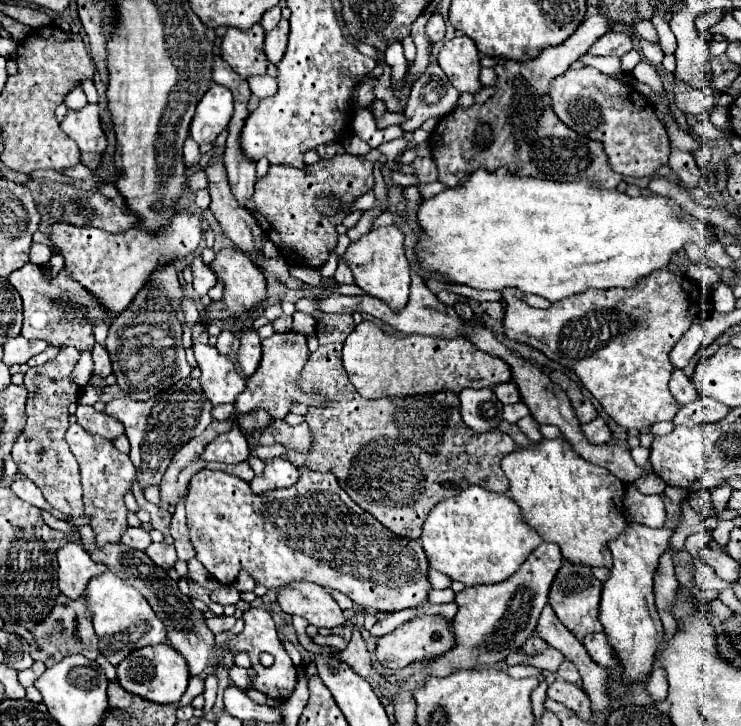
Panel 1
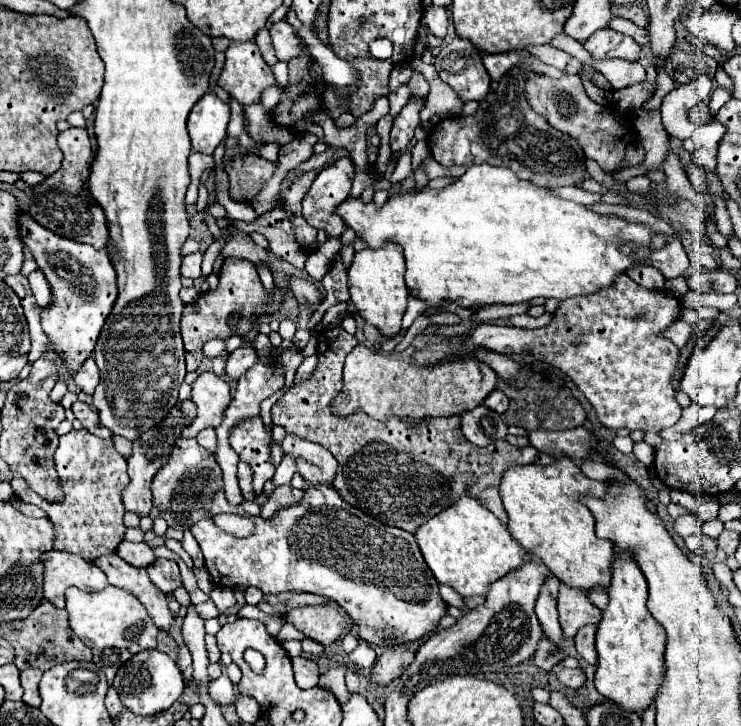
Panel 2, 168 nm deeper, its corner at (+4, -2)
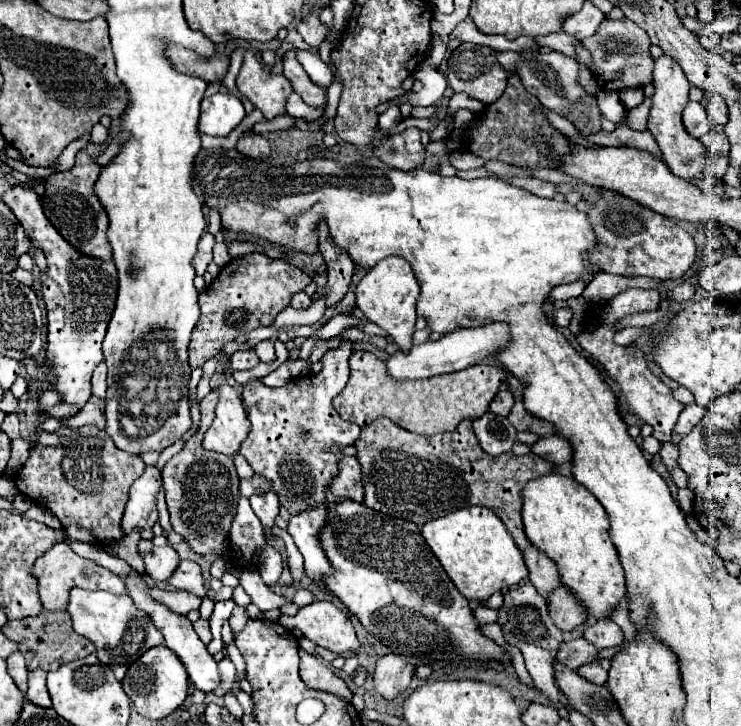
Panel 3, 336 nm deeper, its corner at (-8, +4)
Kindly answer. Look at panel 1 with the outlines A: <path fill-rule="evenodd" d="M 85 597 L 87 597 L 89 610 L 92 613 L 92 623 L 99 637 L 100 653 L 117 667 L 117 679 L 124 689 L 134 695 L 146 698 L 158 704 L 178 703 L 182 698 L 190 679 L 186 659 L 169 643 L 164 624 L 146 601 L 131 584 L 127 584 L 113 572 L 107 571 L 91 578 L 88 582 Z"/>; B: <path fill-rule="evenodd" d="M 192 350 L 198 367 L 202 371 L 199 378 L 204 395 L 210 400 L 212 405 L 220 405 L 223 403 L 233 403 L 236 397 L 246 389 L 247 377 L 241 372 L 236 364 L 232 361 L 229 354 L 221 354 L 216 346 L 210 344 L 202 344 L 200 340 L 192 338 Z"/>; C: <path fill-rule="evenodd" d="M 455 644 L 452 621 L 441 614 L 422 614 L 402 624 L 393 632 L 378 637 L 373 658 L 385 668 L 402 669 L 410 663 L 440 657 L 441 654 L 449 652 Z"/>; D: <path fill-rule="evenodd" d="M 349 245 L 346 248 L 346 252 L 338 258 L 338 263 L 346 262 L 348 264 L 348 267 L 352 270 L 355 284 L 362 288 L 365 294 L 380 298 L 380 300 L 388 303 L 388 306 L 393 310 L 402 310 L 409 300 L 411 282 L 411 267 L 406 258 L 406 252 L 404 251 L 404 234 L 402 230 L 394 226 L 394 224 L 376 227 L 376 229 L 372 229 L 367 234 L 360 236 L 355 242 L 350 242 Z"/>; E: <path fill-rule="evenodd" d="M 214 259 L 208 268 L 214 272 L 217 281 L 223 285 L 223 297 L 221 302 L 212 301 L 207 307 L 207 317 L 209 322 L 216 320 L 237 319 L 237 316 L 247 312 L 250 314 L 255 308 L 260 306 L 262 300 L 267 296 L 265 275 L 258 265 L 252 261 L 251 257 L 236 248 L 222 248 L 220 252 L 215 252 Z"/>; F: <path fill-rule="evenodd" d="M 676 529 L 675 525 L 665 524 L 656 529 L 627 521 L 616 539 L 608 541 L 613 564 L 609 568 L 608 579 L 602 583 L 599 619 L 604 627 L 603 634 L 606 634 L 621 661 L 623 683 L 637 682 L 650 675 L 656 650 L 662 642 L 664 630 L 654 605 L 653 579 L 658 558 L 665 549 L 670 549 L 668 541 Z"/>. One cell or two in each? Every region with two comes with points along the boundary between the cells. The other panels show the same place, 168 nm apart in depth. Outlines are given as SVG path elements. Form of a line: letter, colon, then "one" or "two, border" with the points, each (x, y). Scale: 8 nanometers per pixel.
A: two, border (165, 642), (144, 645), (134, 649), (117, 667)
B: one
C: one
D: one
E: one
F: one

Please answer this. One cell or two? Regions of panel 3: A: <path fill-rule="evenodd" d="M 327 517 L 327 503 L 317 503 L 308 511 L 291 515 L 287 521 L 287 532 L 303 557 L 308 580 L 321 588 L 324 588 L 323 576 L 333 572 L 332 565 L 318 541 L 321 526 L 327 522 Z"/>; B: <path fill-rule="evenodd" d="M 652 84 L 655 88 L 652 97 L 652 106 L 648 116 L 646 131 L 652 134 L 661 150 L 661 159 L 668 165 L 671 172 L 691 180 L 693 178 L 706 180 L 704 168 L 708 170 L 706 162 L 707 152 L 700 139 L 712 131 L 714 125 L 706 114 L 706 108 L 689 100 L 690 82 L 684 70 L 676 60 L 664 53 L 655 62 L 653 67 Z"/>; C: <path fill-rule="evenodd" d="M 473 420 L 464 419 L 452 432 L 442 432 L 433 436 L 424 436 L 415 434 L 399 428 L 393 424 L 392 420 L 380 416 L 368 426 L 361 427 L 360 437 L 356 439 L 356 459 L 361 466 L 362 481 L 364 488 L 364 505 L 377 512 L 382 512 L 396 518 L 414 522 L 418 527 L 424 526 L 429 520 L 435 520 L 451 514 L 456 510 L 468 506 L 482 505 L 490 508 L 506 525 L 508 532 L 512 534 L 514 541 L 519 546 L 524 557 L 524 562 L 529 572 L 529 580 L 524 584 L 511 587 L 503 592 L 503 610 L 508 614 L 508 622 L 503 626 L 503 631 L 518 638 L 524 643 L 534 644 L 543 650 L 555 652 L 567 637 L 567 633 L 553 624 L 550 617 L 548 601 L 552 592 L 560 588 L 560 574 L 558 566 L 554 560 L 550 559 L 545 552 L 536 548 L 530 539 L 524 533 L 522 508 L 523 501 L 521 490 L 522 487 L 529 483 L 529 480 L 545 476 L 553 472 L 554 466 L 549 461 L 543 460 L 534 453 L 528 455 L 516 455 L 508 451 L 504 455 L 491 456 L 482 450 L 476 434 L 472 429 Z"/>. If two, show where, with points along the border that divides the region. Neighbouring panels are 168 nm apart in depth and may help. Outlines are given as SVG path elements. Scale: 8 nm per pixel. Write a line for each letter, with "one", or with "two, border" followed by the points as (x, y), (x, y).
A: one
B: two, border (689, 100), (682, 109), (681, 121), (685, 129), (699, 139)
C: two, border (528, 581), (537, 591), (547, 601)

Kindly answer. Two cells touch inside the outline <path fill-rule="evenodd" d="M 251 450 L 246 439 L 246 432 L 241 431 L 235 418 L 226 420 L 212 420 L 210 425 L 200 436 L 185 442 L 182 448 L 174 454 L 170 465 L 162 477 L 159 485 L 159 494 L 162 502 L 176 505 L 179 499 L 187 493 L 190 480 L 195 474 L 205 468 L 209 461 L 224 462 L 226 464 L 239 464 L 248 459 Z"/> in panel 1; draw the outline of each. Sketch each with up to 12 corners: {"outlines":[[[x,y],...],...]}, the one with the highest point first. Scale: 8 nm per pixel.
{"outlines":[[[233,418],[213,419],[178,449],[160,481],[162,502],[176,505],[207,464],[204,447],[232,430]],[[232,430],[204,447],[205,462],[239,464],[251,455],[246,432]]]}

